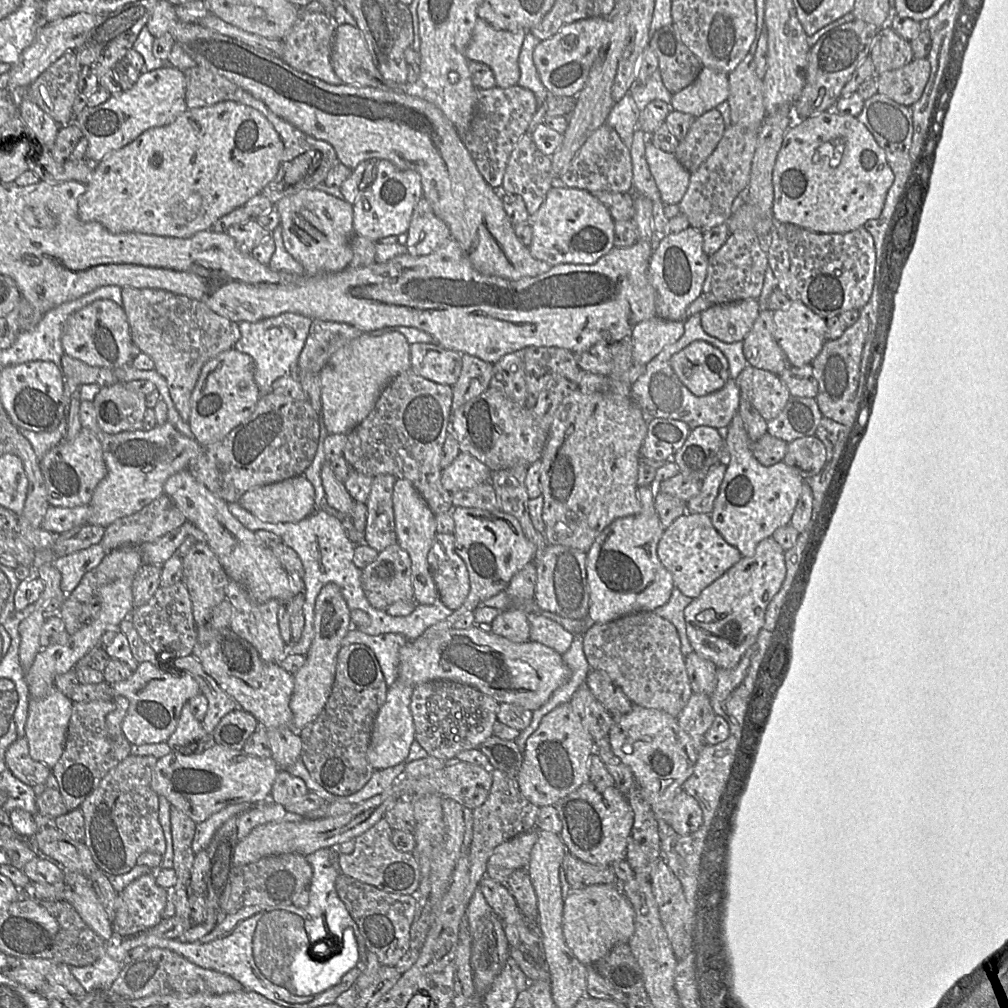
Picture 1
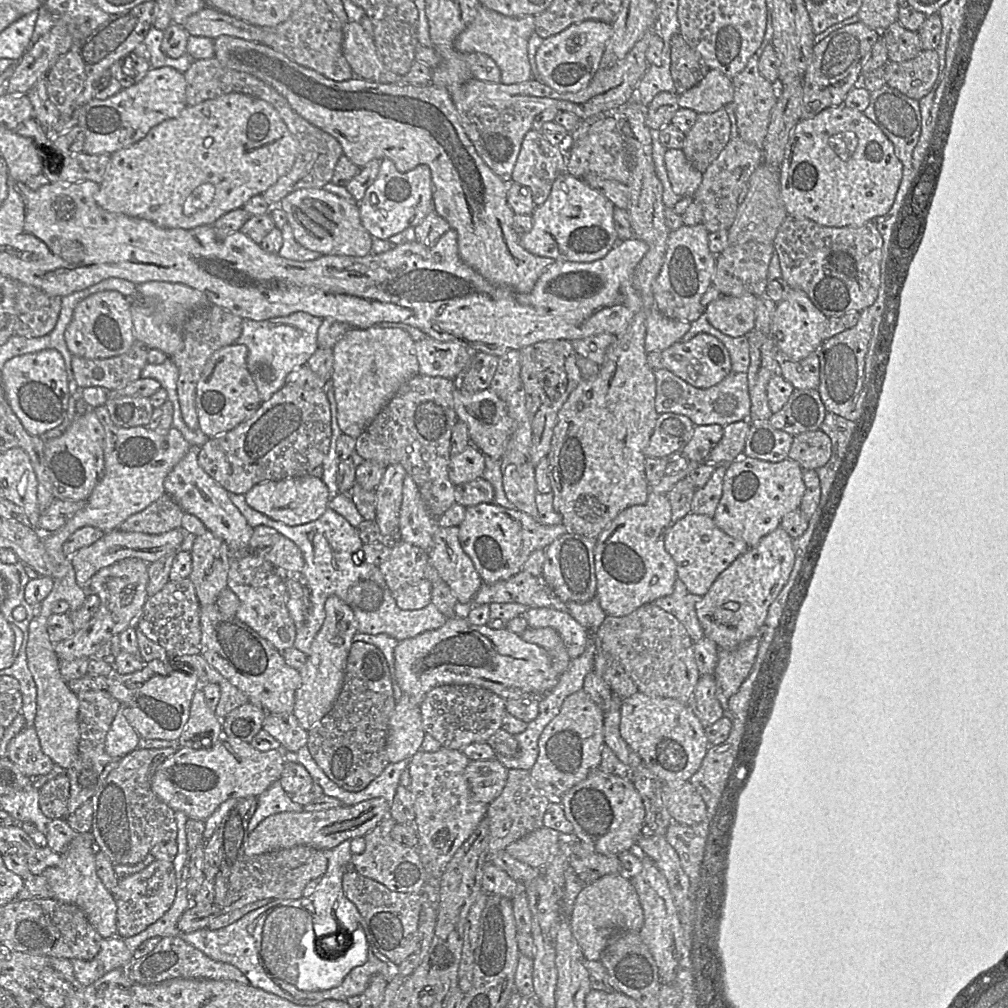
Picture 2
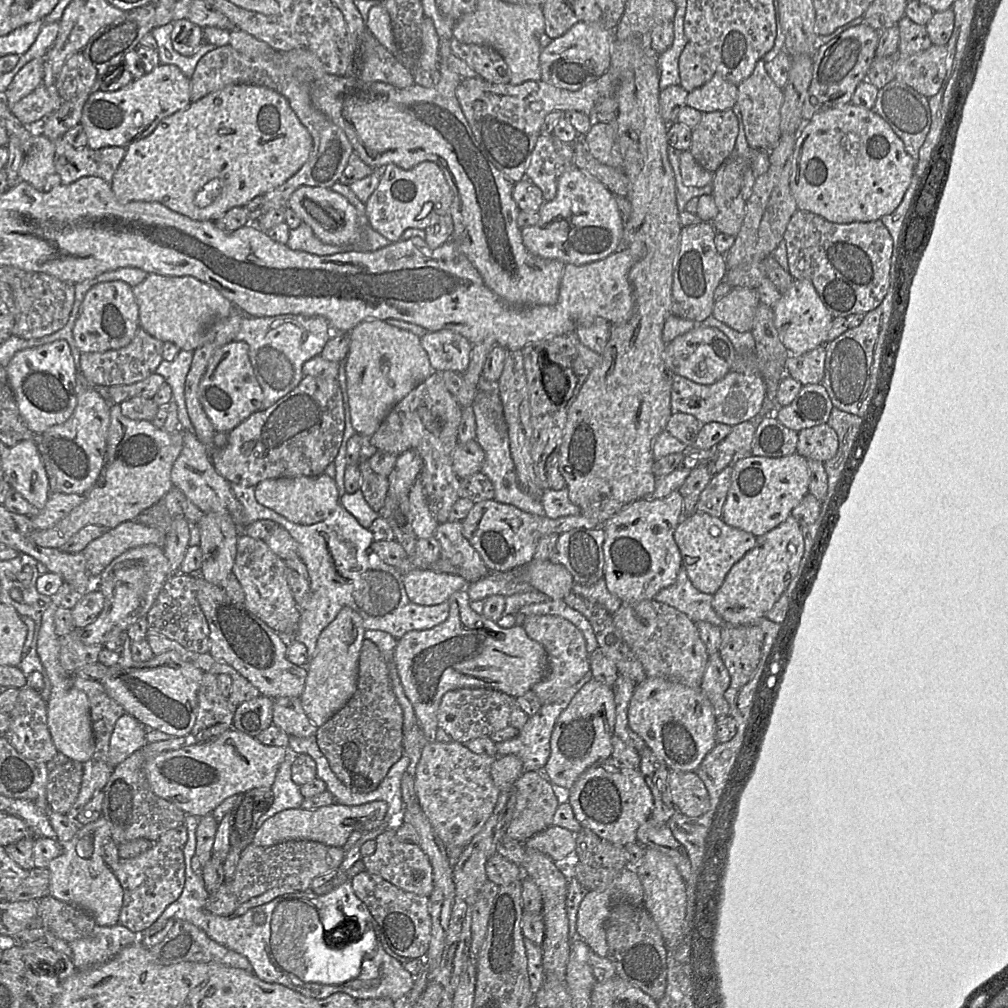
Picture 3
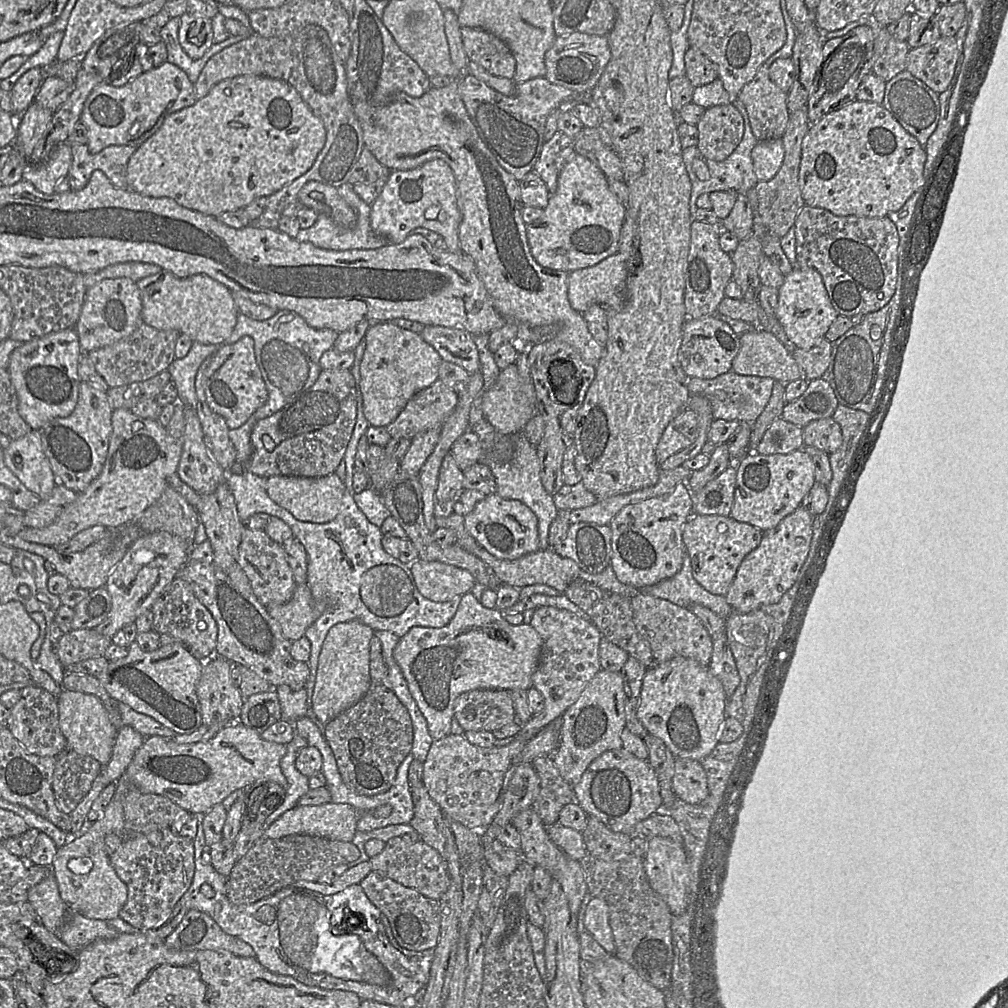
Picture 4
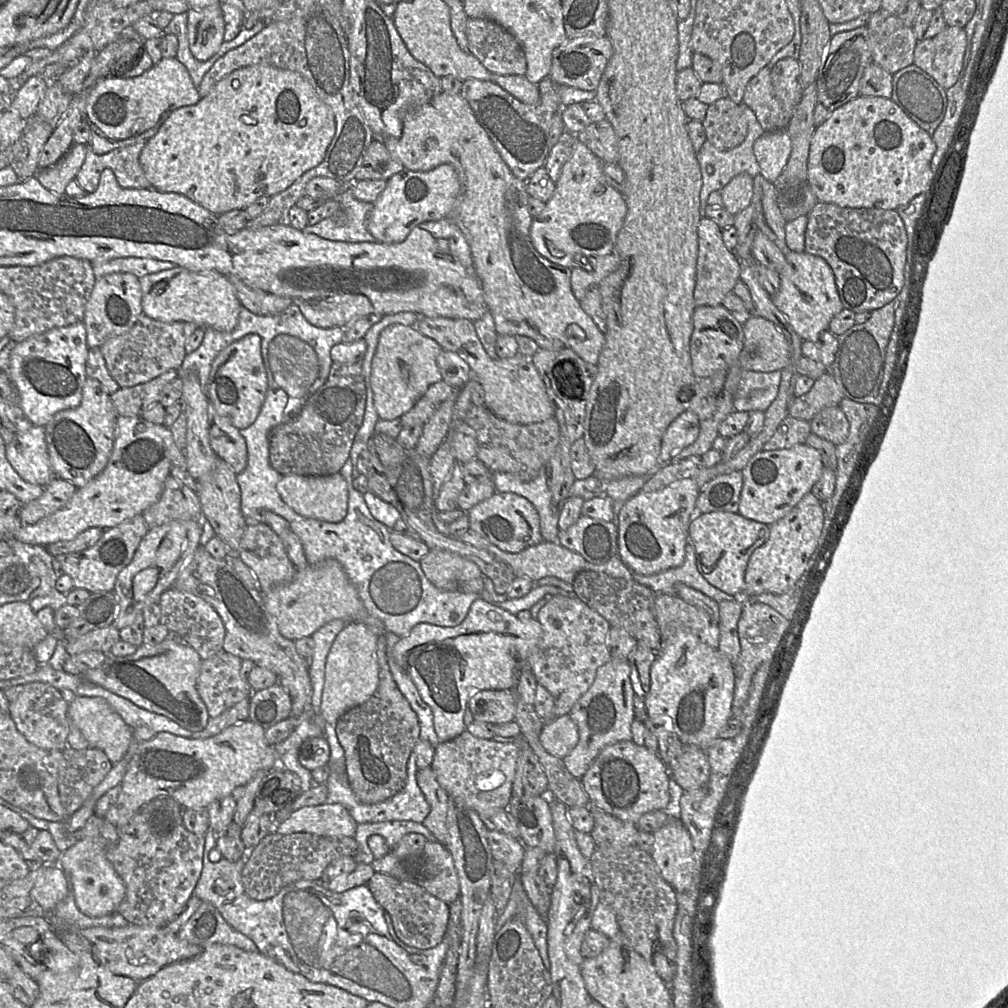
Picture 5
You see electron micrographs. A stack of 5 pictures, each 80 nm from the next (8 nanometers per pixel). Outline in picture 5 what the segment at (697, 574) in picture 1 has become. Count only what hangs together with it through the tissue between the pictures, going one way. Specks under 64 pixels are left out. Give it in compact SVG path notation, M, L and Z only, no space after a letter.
M715 511L702 513L692 518L688 527L689 541L695 547L696 564L701 575L714 587L732 596L745 596L745 571L750 556L754 550L760 547L768 539L769 525L757 522L738 512Z

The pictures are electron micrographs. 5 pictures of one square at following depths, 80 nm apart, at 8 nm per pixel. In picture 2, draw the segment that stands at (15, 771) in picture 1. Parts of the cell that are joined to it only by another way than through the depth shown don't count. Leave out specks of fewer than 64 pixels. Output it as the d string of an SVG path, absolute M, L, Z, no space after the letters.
M26 721L25 726L22 728L22 730L8 743L6 749L6 756L19 768L19 770L25 776L31 779L48 774L54 767L54 762L51 760L49 756L44 754L44 752L41 749L40 741L35 728L33 726L27 726Z

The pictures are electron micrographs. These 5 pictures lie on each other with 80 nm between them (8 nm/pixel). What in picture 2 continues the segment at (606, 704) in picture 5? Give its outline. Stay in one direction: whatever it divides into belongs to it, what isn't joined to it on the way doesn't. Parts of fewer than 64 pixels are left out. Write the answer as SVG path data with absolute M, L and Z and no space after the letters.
M580 689L568 696L560 712L544 728L538 740L539 753L529 770L535 785L553 803L585 779L601 762L604 744L604 711Z

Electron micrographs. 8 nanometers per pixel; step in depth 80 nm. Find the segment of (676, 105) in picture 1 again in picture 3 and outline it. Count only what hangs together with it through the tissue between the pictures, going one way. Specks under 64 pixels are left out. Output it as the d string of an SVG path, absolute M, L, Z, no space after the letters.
M718 73L688 93L686 104L702 113L731 109L737 101L737 86Z

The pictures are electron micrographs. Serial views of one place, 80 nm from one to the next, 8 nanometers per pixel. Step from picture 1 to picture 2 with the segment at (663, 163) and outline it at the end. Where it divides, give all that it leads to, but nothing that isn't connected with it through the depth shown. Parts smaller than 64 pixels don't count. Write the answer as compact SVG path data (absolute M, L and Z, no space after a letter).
M667 149L664 163L674 193L683 196L693 196L701 184L703 173L693 167L683 150Z

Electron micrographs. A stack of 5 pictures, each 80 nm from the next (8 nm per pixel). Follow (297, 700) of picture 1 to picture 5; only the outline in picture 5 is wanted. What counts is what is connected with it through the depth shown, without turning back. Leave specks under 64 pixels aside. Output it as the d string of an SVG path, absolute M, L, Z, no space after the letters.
M348 622L336 636L325 664L325 684L319 714L333 726L348 710L366 702L376 691L378 663L376 655L378 635L367 625Z

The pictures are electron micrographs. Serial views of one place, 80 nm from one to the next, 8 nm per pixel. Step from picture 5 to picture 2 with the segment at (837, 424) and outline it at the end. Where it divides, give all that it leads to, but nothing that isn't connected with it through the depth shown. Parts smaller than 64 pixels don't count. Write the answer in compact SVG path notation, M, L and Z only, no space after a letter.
M821 429L794 436L788 457L797 461L803 470L816 470L830 459L832 442Z

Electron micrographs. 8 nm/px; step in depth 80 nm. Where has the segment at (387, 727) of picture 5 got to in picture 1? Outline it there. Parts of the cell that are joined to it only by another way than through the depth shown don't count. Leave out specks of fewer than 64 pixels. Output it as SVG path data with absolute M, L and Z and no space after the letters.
M364 644L341 647L337 655L335 679L322 712L299 731L302 741L300 758L311 778L329 793L349 796L358 792L370 780L374 768L368 761L367 751L378 711L385 703L389 685L386 683L373 651Z

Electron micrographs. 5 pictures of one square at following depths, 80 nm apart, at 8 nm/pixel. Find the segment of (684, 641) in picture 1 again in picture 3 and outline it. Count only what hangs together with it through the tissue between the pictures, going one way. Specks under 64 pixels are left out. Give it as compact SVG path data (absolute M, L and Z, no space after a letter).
M681 566L676 581L660 590L653 599L685 613L693 622L709 622L722 627L725 622L712 607L713 595L696 589Z

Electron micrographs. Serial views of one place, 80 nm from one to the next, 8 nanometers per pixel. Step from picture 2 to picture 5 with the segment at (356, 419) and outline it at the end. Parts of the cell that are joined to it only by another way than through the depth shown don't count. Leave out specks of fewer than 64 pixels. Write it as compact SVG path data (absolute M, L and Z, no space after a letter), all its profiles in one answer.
M395 324L385 328L371 362L370 388L380 420L398 419L407 413L434 383L442 380L437 357L442 348L414 326Z

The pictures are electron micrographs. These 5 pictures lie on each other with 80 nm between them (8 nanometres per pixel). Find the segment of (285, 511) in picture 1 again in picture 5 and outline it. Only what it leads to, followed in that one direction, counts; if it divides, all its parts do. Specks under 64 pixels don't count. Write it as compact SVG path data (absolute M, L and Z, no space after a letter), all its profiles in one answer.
M339 473L329 476L286 475L279 480L276 489L288 506L306 518L337 523L347 514L348 487Z

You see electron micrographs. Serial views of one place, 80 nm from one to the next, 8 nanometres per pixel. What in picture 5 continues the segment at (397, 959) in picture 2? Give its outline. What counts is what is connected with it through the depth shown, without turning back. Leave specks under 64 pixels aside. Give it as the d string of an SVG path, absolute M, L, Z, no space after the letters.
M375 872L366 886L377 903L392 919L397 938L408 946L430 949L442 942L446 934L449 905L429 894L413 880L398 880L388 874Z

